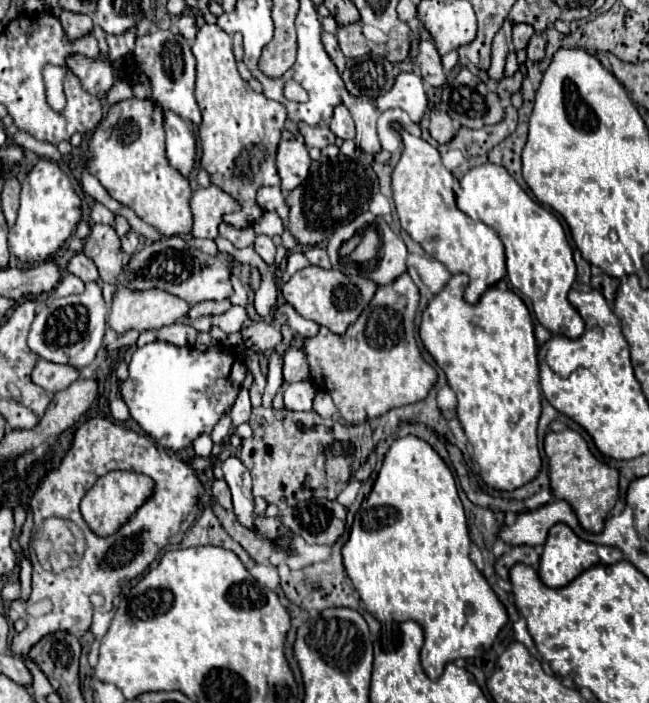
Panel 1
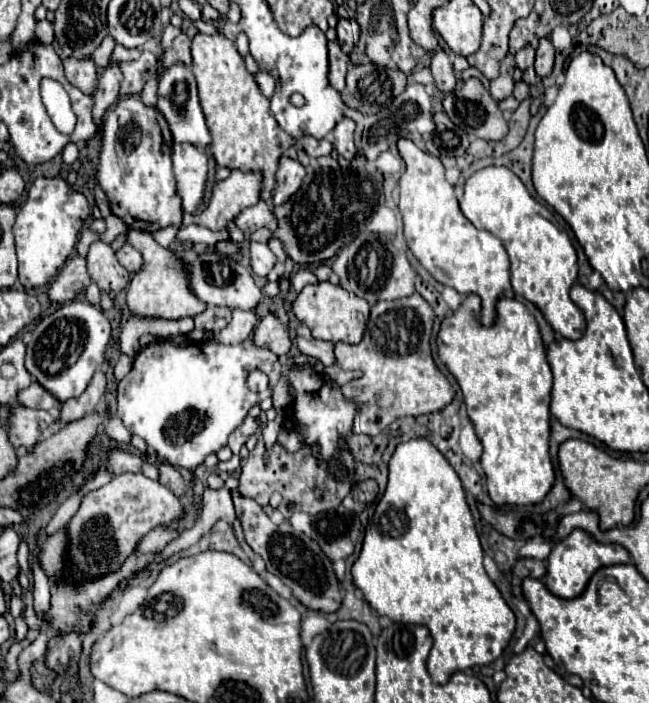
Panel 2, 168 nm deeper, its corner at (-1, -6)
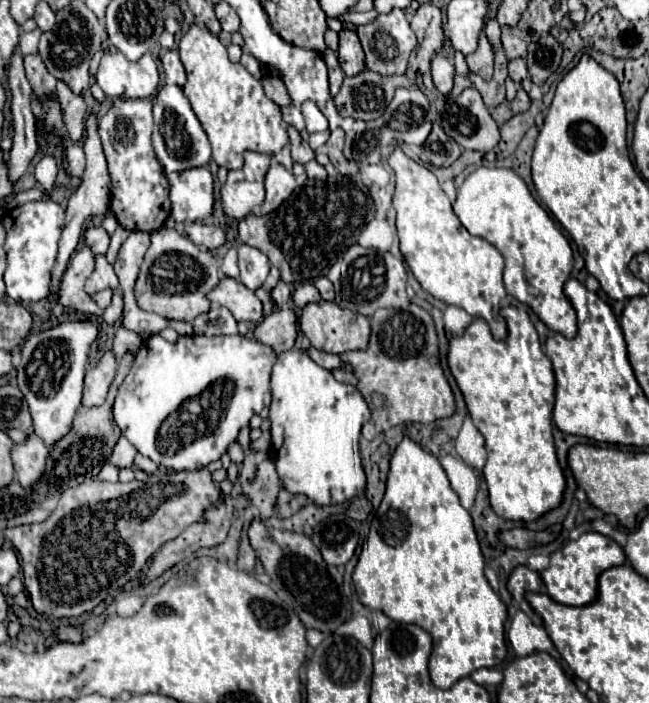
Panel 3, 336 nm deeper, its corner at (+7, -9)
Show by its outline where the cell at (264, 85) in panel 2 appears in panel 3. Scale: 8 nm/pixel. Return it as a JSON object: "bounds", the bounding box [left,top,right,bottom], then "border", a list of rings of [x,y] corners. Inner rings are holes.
{"bounds":[263,79,291,107],"border":[[[263,79],[263,87],[265,87],[267,97],[280,107],[291,103],[287,89],[285,89],[285,85],[283,85],[281,79]]]}

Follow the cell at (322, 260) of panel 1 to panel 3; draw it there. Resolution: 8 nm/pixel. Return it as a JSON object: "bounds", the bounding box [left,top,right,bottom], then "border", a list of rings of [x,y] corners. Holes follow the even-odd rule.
{"bounds":[315,277,333,301],"border":[[[319,277],[317,281],[315,281],[315,287],[319,289],[319,293],[321,293],[321,299],[325,299],[325,301],[333,301],[333,285],[331,285],[331,281],[327,279],[327,277]]]}

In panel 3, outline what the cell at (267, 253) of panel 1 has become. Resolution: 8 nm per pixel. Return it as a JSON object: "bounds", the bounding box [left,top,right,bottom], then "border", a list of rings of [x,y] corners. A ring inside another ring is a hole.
{"bounds":[237,245,269,291],"border":[[[239,245],[237,257],[239,257],[239,269],[241,269],[239,281],[251,291],[259,289],[269,275],[267,257],[263,253],[259,253],[259,249],[249,247],[249,245]]]}

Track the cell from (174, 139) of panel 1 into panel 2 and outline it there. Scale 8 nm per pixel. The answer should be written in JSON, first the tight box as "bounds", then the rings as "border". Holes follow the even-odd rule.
{"bounds":[173,144,207,212],"border":[[[175,144],[173,146],[173,172],[177,178],[177,194],[183,200],[185,212],[195,212],[203,198],[203,188],[207,180],[207,156],[199,152],[197,146],[191,144]]]}

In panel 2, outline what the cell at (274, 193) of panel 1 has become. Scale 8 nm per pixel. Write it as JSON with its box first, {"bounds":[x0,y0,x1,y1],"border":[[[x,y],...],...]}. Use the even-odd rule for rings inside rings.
{"bounds":[235,200,277,238],"border":[[[259,200],[255,206],[243,210],[243,212],[235,218],[235,222],[237,222],[237,226],[245,232],[247,238],[249,238],[251,232],[255,232],[255,230],[261,228],[261,226],[265,226],[265,228],[269,228],[269,230],[273,230],[273,232],[277,230],[277,218],[275,218],[275,214],[273,214],[273,206],[271,206],[269,202],[265,202],[265,200]]]}

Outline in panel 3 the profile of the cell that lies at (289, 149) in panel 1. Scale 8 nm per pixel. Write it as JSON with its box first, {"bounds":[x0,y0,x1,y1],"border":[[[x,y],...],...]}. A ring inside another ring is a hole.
{"bounds":[261,159,295,215],"border":[[[273,159],[267,175],[265,175],[265,201],[261,205],[261,213],[267,215],[275,211],[295,189],[295,177],[281,163]]]}

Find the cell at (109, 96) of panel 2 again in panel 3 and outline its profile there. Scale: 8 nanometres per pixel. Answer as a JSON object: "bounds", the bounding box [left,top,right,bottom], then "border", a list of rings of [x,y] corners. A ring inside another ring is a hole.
{"bounds":[49,113,111,301],"border":[[[91,113],[91,115],[87,117],[87,135],[85,135],[85,141],[83,141],[83,149],[85,149],[85,155],[87,155],[87,169],[85,169],[85,173],[83,173],[83,183],[79,185],[79,189],[77,189],[77,191],[71,195],[71,199],[69,199],[65,229],[63,229],[61,241],[59,241],[57,263],[55,263],[55,269],[51,271],[49,301],[57,301],[57,299],[59,299],[59,281],[63,279],[63,269],[67,269],[67,263],[69,263],[71,255],[75,253],[77,245],[79,245],[85,219],[91,217],[91,215],[105,215],[105,213],[107,213],[107,203],[109,203],[109,197],[111,197],[109,183],[107,183],[109,171],[107,171],[107,163],[105,163],[101,139],[99,139],[99,133],[97,133],[97,115],[95,115],[95,113]]]}

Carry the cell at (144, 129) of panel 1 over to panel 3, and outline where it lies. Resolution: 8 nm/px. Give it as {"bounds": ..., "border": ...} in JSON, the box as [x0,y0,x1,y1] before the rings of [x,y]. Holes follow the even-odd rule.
{"bounds":[99,99,171,233],"border":[[[115,99],[113,107],[99,119],[99,137],[105,147],[109,175],[113,177],[111,211],[127,231],[153,233],[161,229],[171,213],[169,183],[151,147],[151,109],[151,99]]]}

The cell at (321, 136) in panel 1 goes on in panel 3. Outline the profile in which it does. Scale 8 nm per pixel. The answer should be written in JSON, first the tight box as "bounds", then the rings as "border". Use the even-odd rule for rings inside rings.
{"bounds":[287,125,315,165],"border":[[[287,125],[287,133],[289,133],[289,141],[291,141],[289,145],[291,145],[291,157],[293,157],[293,161],[305,165],[307,161],[315,159],[313,149],[309,147],[309,143],[305,143],[305,141],[301,139],[301,135],[299,135],[299,131],[297,131],[295,127]]]}

